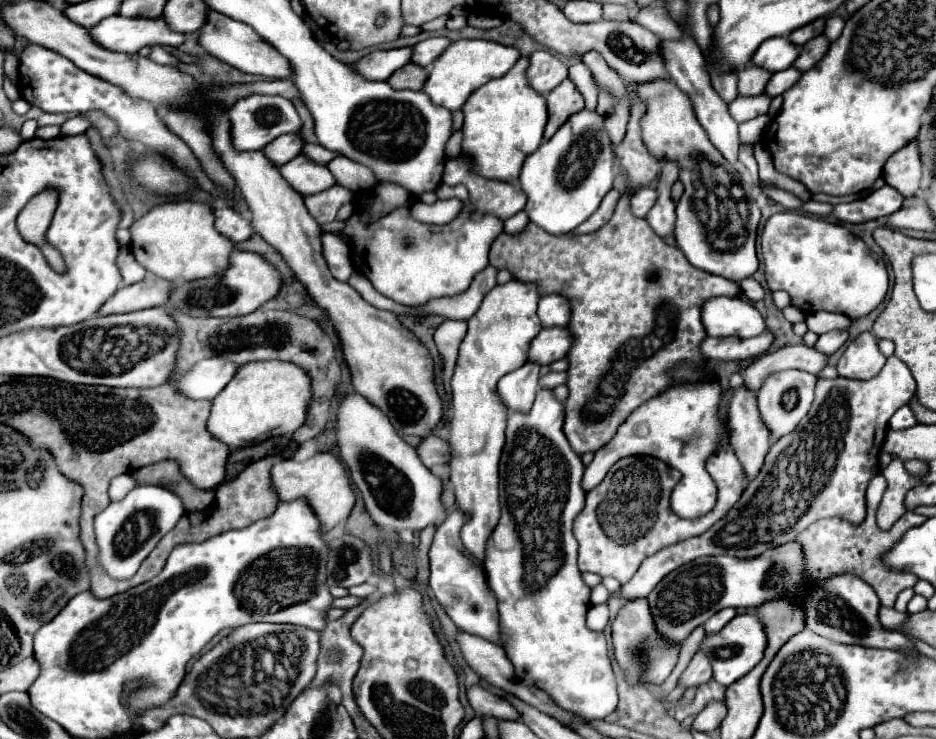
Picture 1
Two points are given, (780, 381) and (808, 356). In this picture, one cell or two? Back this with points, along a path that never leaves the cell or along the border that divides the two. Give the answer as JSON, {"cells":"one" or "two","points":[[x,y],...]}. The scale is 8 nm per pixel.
{"cells":"two","points":[[756,393],[759,391],[763,380],[769,377],[769,374],[774,374],[775,372],[797,369],[817,375]]}

